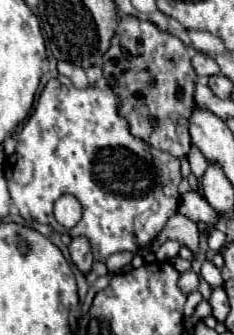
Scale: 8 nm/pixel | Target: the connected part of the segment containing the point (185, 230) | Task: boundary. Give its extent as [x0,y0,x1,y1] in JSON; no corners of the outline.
[136,214,200,258]

